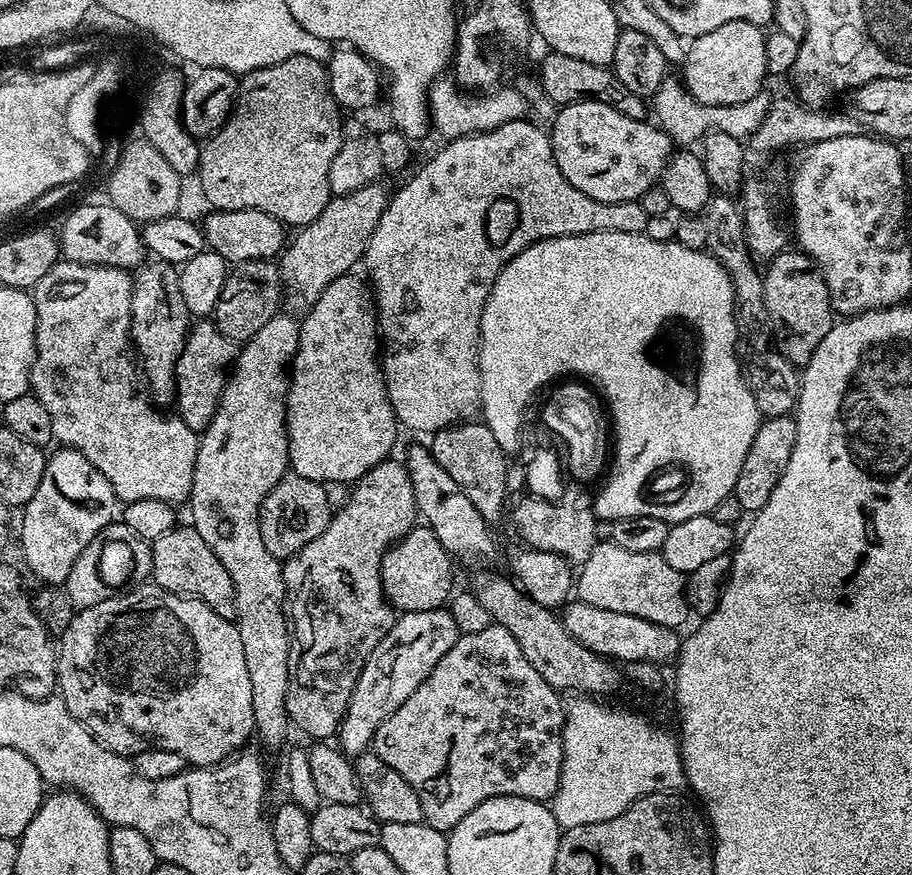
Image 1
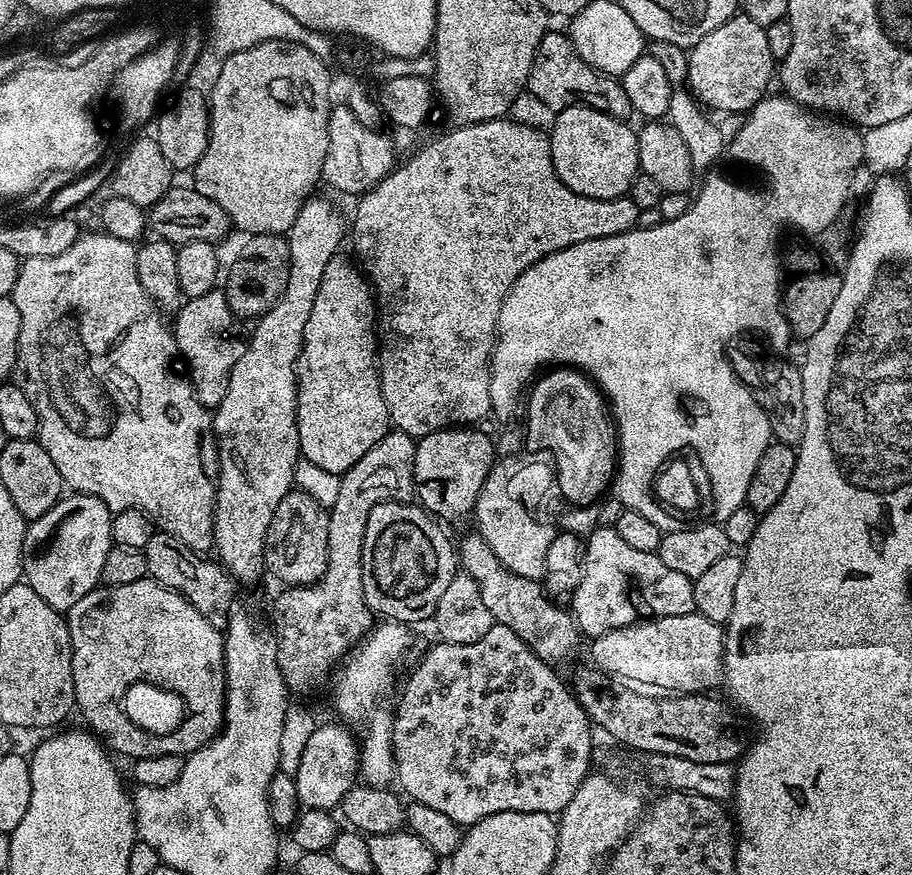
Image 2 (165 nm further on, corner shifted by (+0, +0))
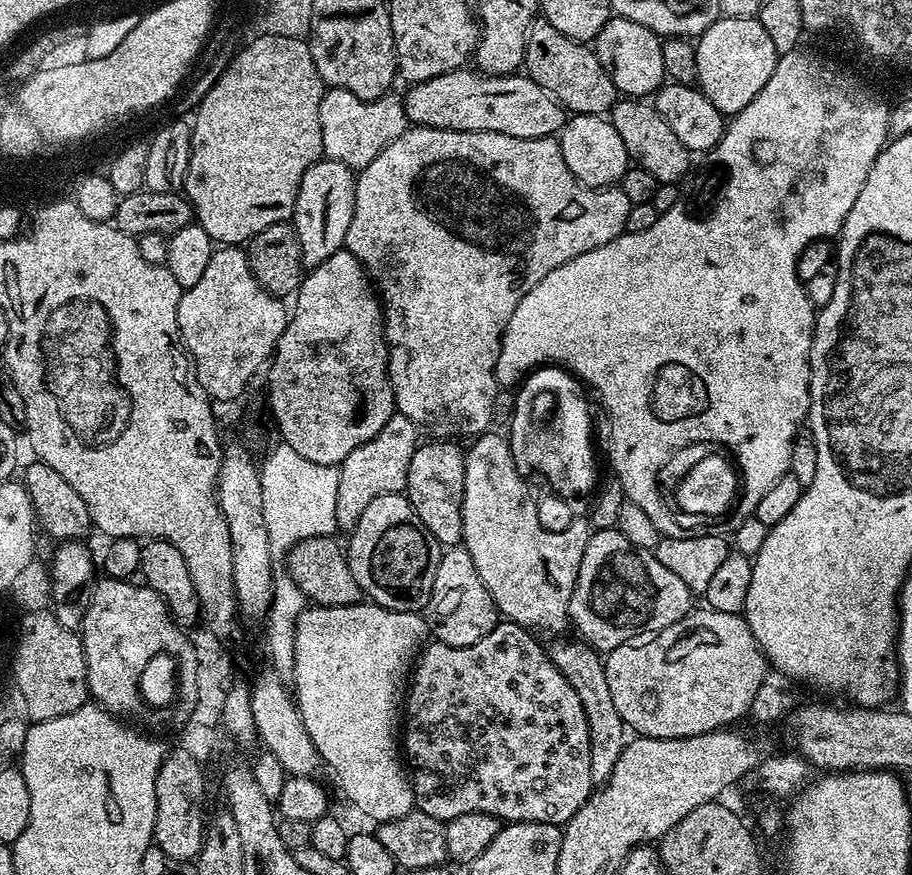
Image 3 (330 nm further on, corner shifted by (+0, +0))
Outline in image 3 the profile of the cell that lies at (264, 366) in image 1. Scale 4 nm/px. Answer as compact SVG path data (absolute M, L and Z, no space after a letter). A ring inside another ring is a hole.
M321 158L302 174L290 223L298 234L302 258L309 269L317 268L330 254L344 248L346 230L350 230L350 218L354 218L355 201L356 176L342 162Z

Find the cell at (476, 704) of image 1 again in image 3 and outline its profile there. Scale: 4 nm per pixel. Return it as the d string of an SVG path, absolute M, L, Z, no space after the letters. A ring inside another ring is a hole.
M500 622L494 630L490 630L490 634L486 634L486 638L474 642L474 646L455 648L432 642L421 651L410 673L410 687L406 692L402 752L406 757L407 767L411 769L412 793L416 796L415 807L430 814L430 818L447 822L458 818L458 814L481 812L497 816L501 822L534 822L563 826L592 795L594 785L590 778L590 730L586 726L586 714L582 710L582 702L578 702L574 686L570 686L570 682L566 682L564 675L556 669L545 647L543 650L532 636L535 635L520 624Z

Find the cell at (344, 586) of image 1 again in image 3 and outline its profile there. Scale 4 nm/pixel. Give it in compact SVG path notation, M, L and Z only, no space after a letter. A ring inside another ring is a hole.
M393 414L362 446L350 450L350 454L338 466L338 502L334 502L334 518L337 529L344 534L351 533L352 527L358 522L362 510L374 502L382 494L403 493L408 486L408 475L410 474L410 458L414 458L414 450L418 446L418 429L410 418L399 414Z

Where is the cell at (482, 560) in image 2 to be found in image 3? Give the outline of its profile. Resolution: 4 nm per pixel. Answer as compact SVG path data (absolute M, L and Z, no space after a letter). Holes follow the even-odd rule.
M579 638L573 640L556 640L550 646L550 655L554 666L574 686L574 694L578 694L578 702L582 702L582 710L586 714L586 726L590 730L590 778L593 785L605 784L614 770L618 758L622 758L622 750L626 743L626 725L622 714L614 707L614 698L610 694L610 686L606 682L606 670L601 653L591 648Z

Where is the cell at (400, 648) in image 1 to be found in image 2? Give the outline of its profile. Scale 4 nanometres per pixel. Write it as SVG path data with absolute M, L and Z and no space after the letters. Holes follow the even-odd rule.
M321 723L316 727L314 734L310 734L306 741L306 750L302 750L295 778L298 786L296 796L304 808L339 809L348 791L357 783L360 770L360 746L357 737L352 737L343 723L335 723Z

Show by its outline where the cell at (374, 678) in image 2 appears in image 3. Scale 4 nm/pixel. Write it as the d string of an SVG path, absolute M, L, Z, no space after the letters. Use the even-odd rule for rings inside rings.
M371 602L347 604L344 608L325 608L323 606L308 606L298 618L298 626L294 634L294 699L296 709L302 714L302 722L306 726L306 734L310 734L310 742L318 750L321 761L336 775L342 791L348 795L348 800L360 812L365 812L372 822L383 822L402 818L414 810L416 796L412 793L412 781L409 769L402 759L402 744L398 733L402 728L402 705L406 700L406 685L410 680L410 673L429 639L428 621L420 612L395 612Z

